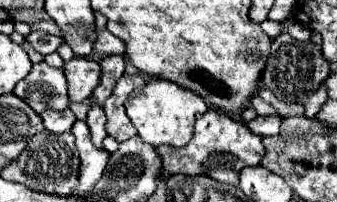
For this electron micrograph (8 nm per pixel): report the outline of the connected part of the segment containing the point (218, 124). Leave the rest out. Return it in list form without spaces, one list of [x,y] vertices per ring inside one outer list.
[[[210,108],[206,114],[196,118],[194,136],[184,148],[170,148],[170,146],[158,146],[158,154],[162,156],[164,170],[168,174],[184,174],[184,176],[210,176],[212,180],[224,182],[224,184],[238,184],[240,170],[244,166],[258,166],[266,154],[266,148],[262,144],[262,138],[252,134],[252,130],[232,120],[228,114],[218,112],[216,108]]]

